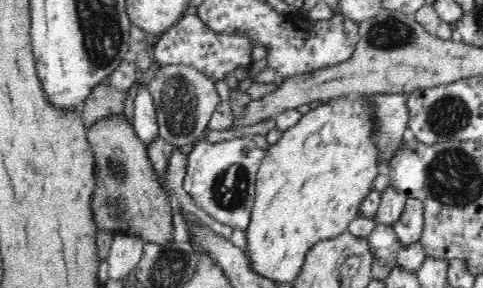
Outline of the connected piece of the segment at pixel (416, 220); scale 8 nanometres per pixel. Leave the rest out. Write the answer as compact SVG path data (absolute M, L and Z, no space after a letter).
M407 198L403 217L393 225L394 232L400 240L401 247L408 247L414 241L419 241L424 224L423 203L419 199Z

